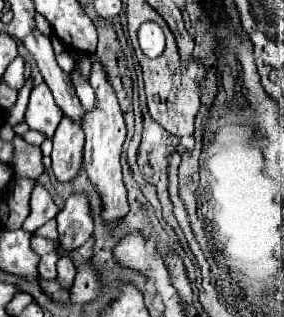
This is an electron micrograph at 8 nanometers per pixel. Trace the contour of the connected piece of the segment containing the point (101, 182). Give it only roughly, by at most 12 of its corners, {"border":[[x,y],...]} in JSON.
{"border":[[94,53],[84,167],[114,227],[128,211],[122,109]]}

